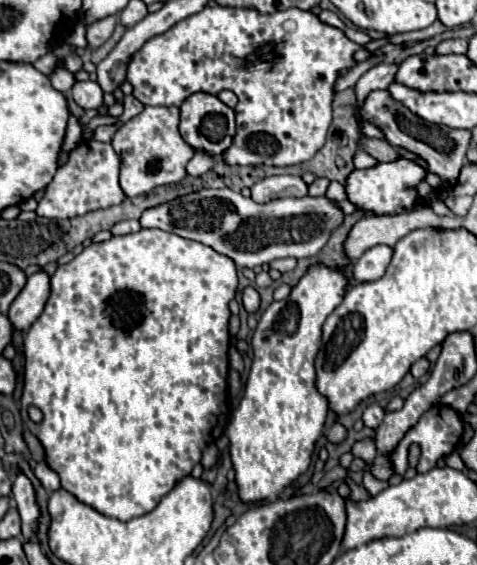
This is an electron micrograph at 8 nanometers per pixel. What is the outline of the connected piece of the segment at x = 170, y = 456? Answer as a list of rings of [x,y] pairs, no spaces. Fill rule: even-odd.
[[[142,228],[136,234],[112,236],[106,242],[90,244],[72,262],[58,266],[58,270],[50,278],[50,284],[52,284],[52,294],[46,302],[46,308],[38,316],[38,320],[30,326],[24,338],[24,358],[26,358],[24,378],[26,374],[28,378],[24,380],[24,392],[20,398],[22,420],[28,426],[28,430],[42,442],[46,450],[46,462],[54,472],[58,472],[64,490],[72,492],[80,502],[96,508],[106,516],[118,520],[130,520],[134,516],[142,516],[154,510],[160,498],[168,494],[180,478],[192,472],[194,464],[200,462],[204,448],[210,442],[218,440],[226,430],[226,422],[228,422],[226,378],[229,372],[230,346],[229,304],[236,296],[236,288],[238,288],[236,264],[228,256],[218,254],[216,250],[212,250],[202,242],[186,240],[158,228]],[[30,404],[42,410],[44,414],[42,424],[34,424],[28,418],[26,410]]]

